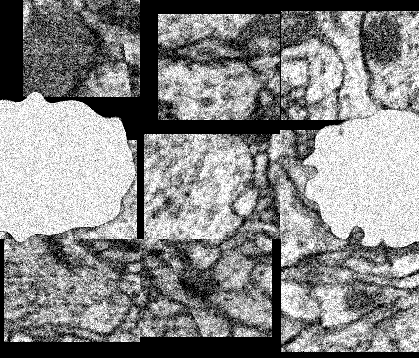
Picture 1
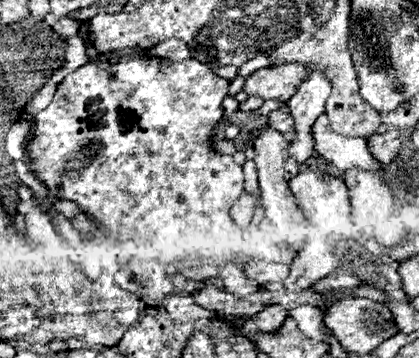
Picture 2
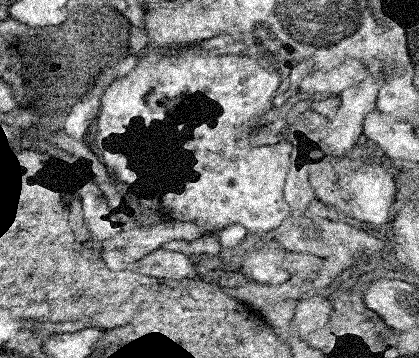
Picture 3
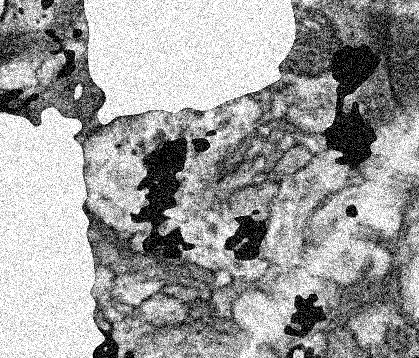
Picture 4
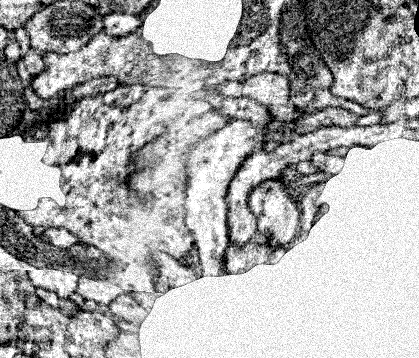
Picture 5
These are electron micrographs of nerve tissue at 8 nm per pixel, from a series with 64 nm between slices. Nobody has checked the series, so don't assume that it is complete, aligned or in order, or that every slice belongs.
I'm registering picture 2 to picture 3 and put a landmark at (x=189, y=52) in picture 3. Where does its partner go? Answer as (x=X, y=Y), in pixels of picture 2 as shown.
(x=130, y=64)

